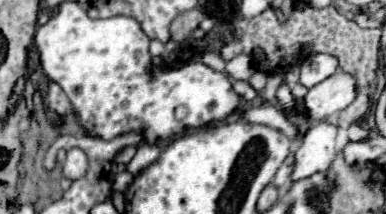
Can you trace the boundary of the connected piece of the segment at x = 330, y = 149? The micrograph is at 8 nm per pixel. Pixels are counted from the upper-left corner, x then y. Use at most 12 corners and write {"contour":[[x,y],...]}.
{"contour":[[320,121],[296,151],[292,177],[328,171],[336,127]]}

